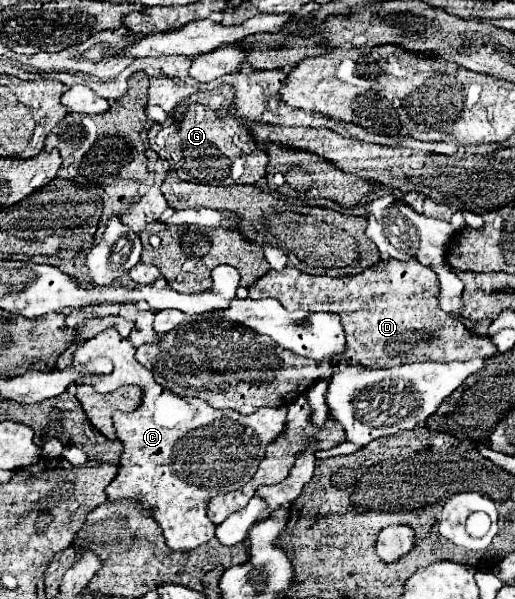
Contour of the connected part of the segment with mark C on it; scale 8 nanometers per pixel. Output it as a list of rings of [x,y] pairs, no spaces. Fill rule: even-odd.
[[[108,328],[80,344],[72,360],[74,366],[98,356],[108,356],[114,362],[112,374],[84,378],[84,384],[90,384],[100,394],[128,384],[138,384],[144,392],[138,410],[114,412],[114,428],[124,444],[124,452],[118,476],[108,484],[106,494],[110,502],[132,500],[150,510],[172,550],[194,550],[214,538],[216,526],[206,516],[206,502],[220,492],[238,490],[250,482],[264,458],[266,446],[286,426],[286,406],[260,408],[250,416],[242,416],[234,410],[216,410],[200,398],[180,398],[162,388],[152,372],[134,358],[134,352],[134,346],[116,328]]]

